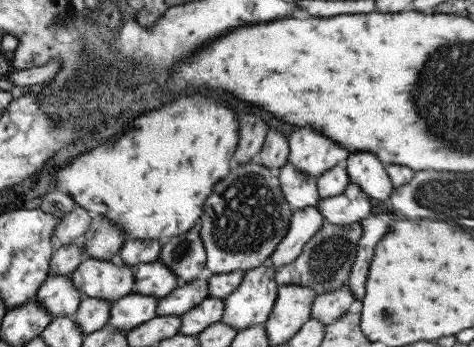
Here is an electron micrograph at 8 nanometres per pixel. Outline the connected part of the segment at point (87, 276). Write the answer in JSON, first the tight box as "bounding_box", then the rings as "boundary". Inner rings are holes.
{"bounding_box":[68,257,133,303],"boundary":[[[86,257],[68,276],[82,298],[100,298],[111,303],[132,292],[133,270],[126,264],[114,265],[108,260]]]}

